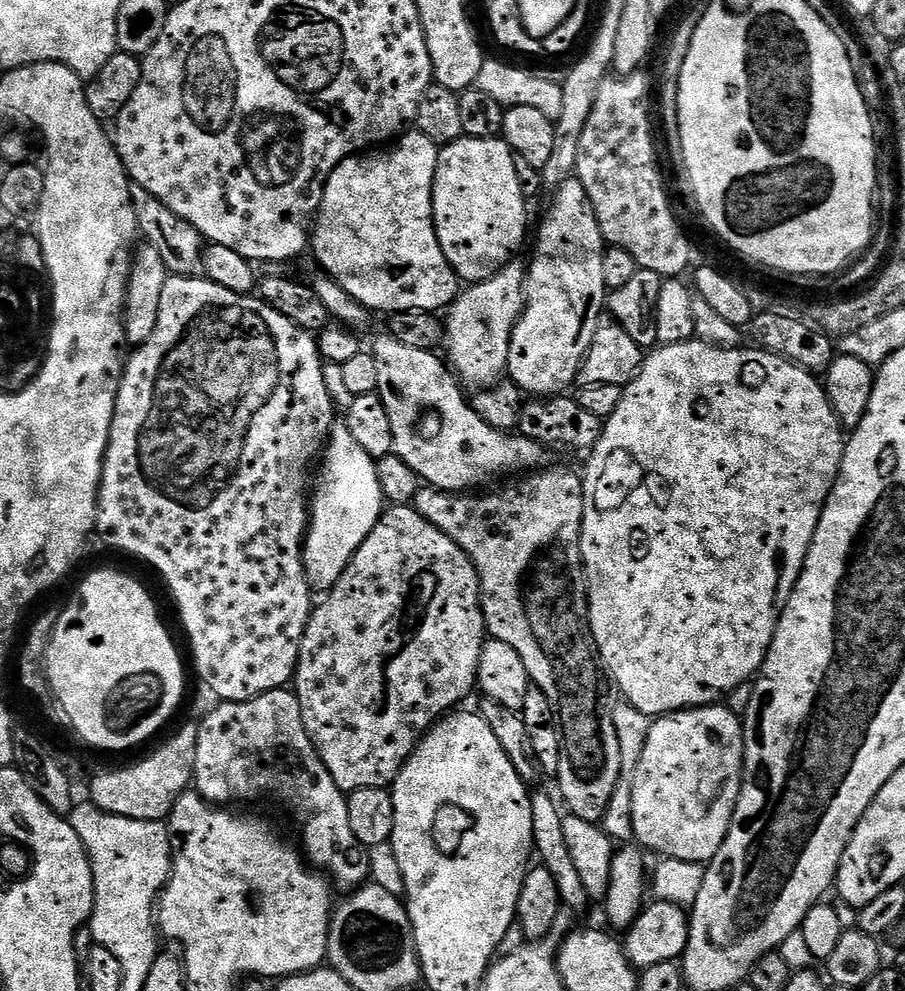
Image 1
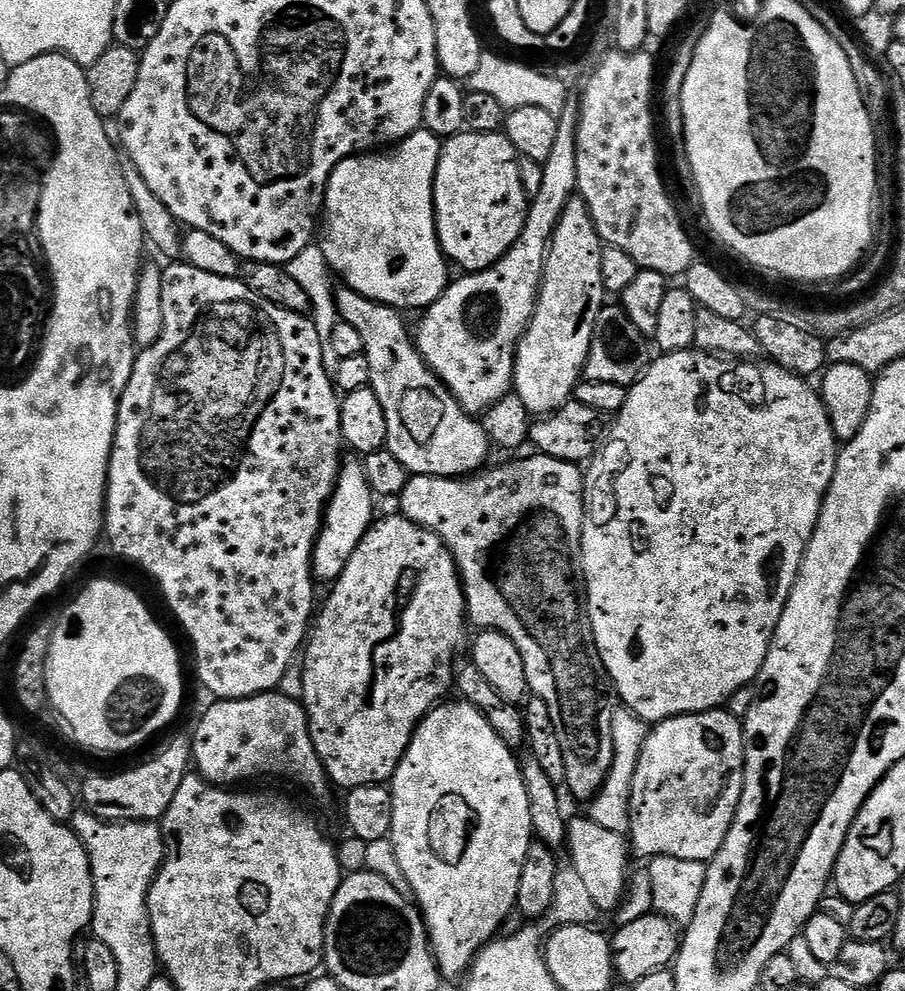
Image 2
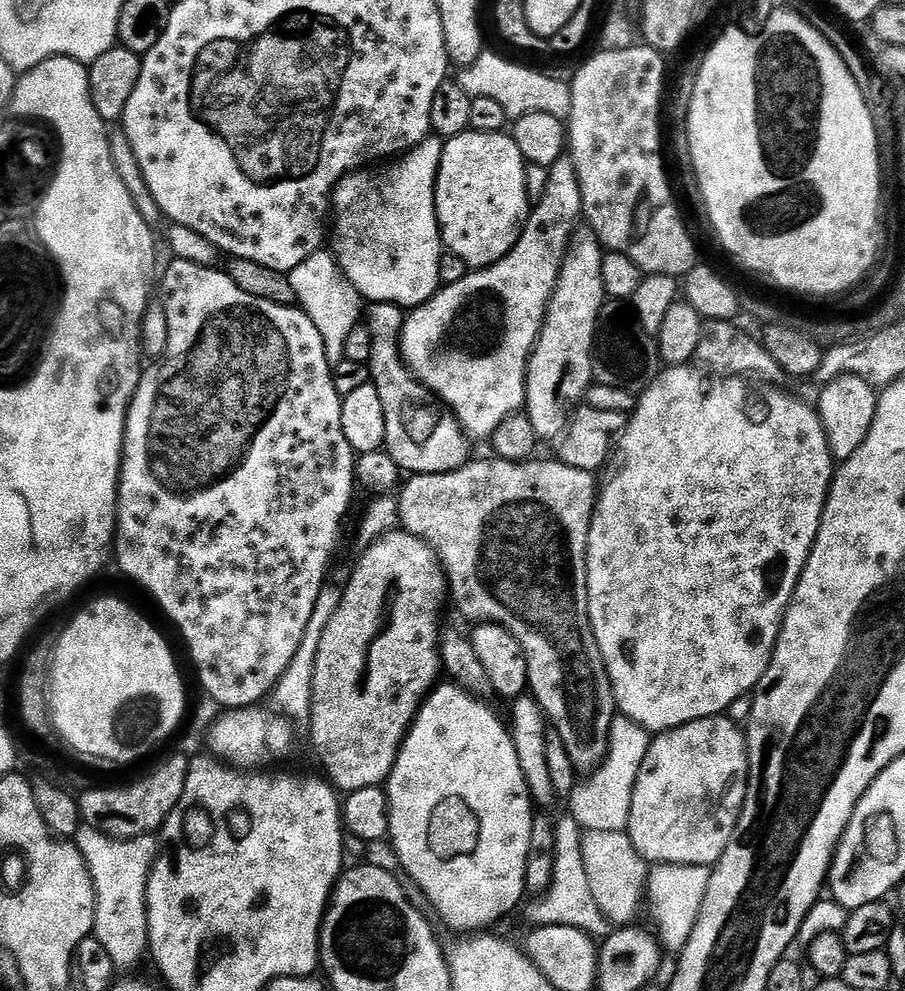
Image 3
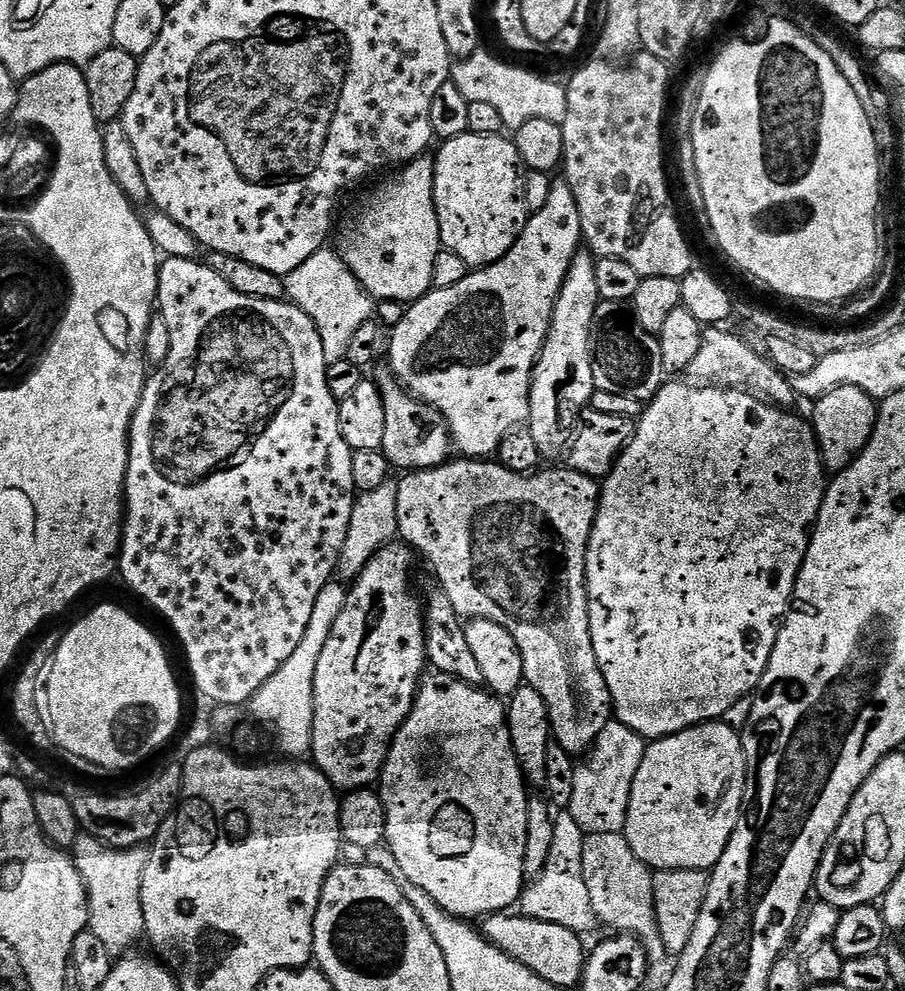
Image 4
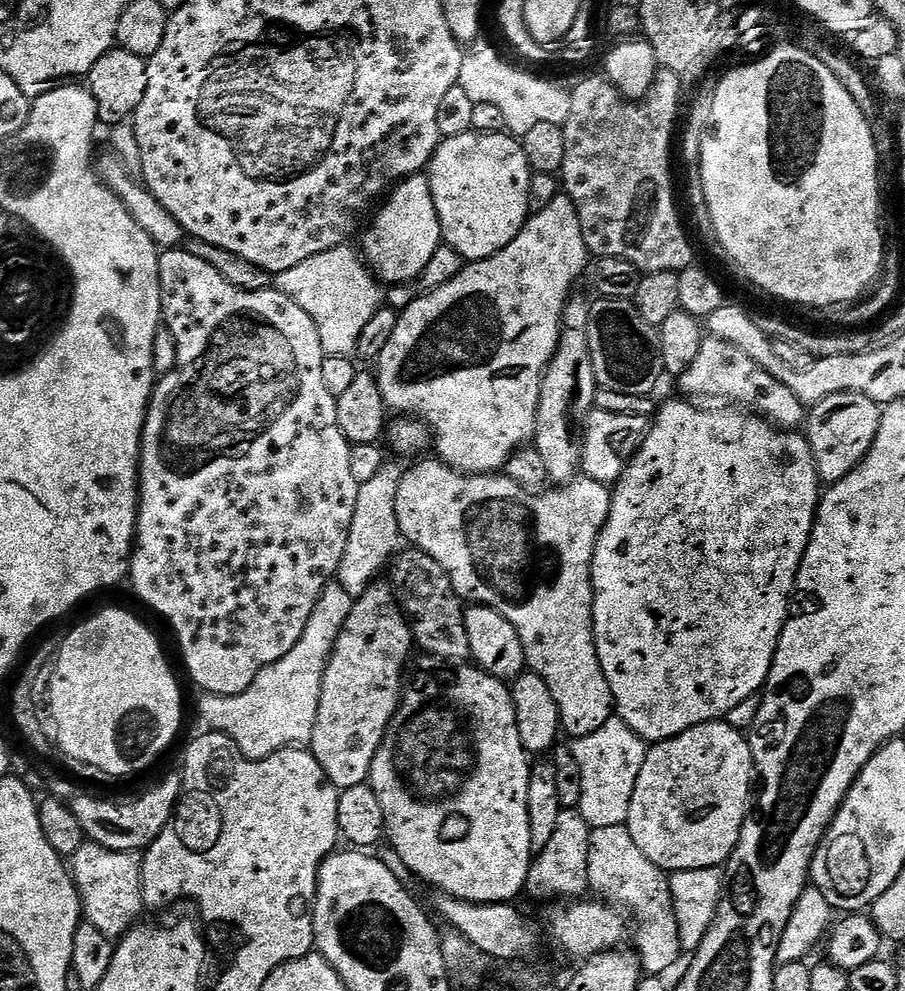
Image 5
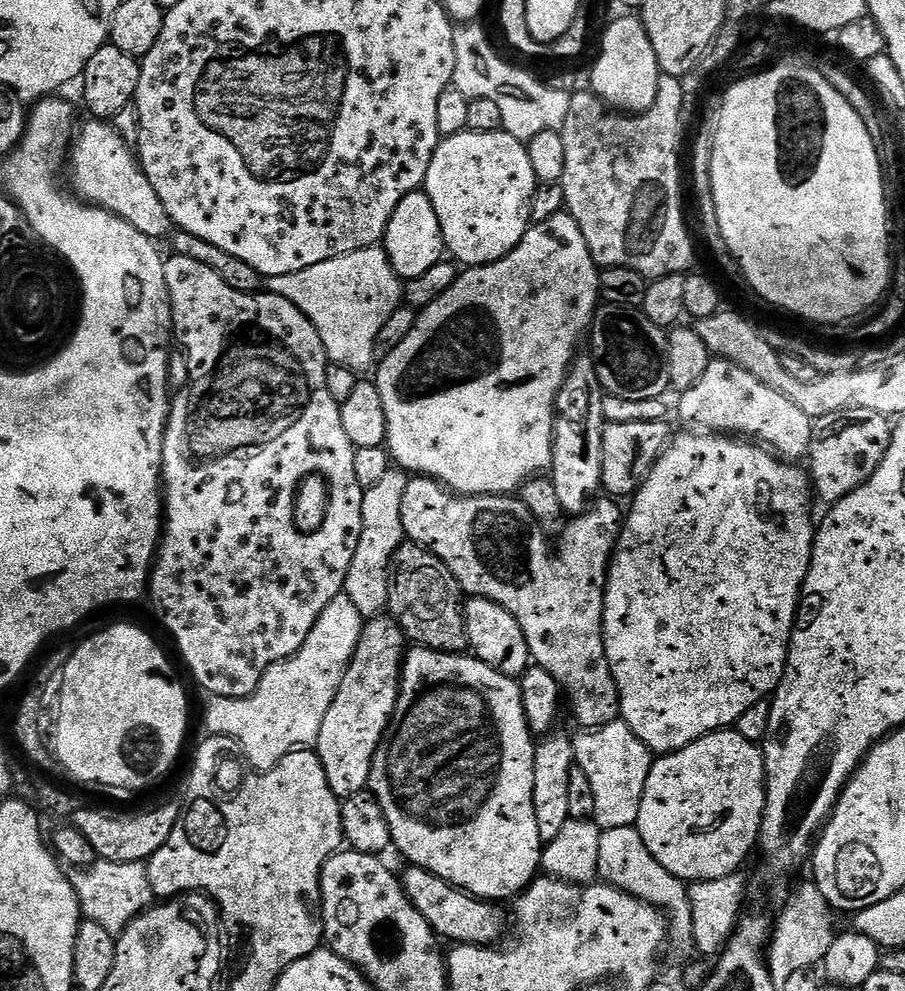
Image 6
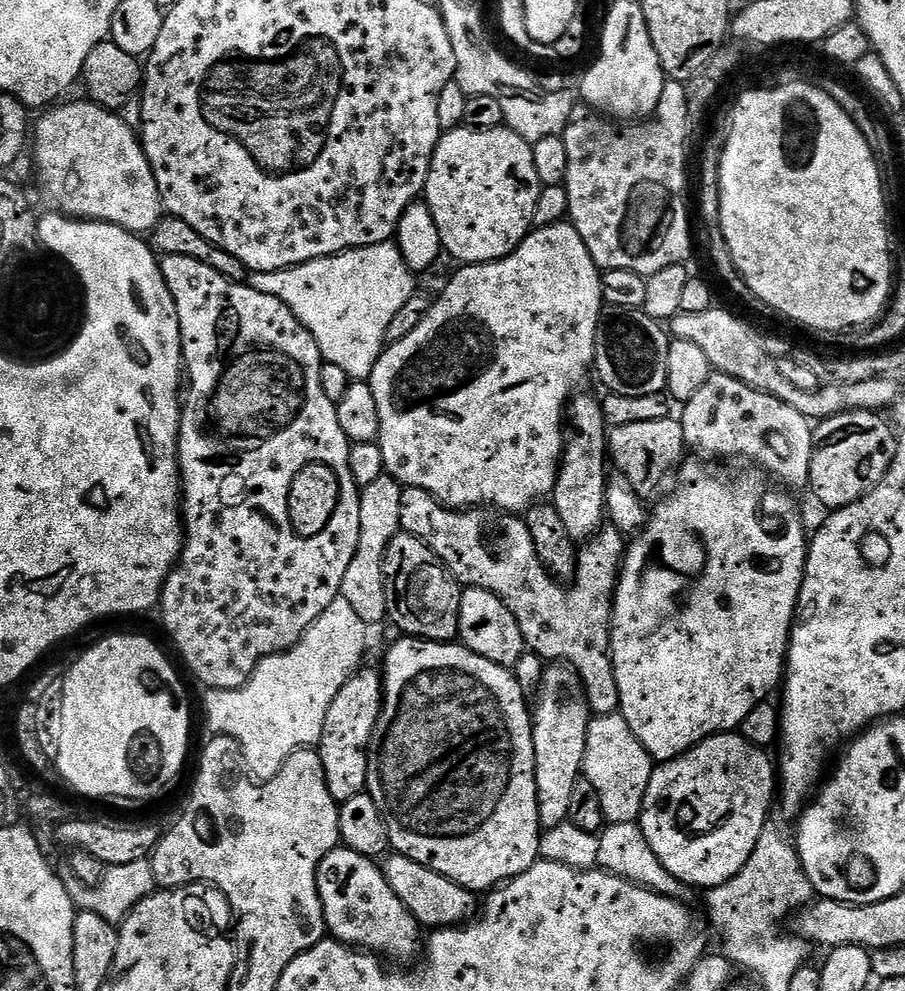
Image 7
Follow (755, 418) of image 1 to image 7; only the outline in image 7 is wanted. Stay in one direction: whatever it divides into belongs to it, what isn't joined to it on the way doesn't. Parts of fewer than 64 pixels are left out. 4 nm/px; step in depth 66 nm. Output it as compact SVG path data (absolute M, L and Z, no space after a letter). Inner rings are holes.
M704 464L683 465L679 473L680 484L656 509L651 509L642 531L636 540L627 545L620 570L620 581L616 584L616 602L612 605L612 665L614 678L618 682L620 715L630 722L630 730L646 746L653 761L673 760L683 752L701 744L706 738L719 736L722 732L739 729L740 723L754 710L754 706L765 703L772 691L781 687L786 675L788 642L792 639L792 625L800 603L800 587L804 581L804 567L808 561L809 533L804 533L804 520L796 504L787 496L783 487L777 486L763 471L748 470L731 484Z

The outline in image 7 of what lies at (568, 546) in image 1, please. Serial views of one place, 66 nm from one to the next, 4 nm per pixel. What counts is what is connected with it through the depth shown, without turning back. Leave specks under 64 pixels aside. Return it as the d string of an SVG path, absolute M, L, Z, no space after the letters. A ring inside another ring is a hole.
M404 488L402 494L401 529L414 534L454 574L461 585L490 590L514 614L524 635L524 643L545 662L563 662L576 669L582 678L588 695L588 706L598 716L605 716L620 707L618 682L614 678L612 665L612 605L616 602L616 584L620 581L620 570L626 551L626 536L615 526L605 526L595 537L579 549L576 558L576 574L565 586L554 579L542 566L538 550L534 550L534 538L530 538L527 519L511 512L502 512L491 506L477 506L467 510L447 507L435 500L426 490Z

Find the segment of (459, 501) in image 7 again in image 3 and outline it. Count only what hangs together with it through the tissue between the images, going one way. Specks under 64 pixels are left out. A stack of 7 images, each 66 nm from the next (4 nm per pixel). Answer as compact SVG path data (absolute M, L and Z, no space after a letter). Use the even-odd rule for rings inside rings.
M565 154L554 162L554 166L548 169L548 181L546 182L546 194L529 211L528 220L524 224L522 234L518 242L510 249L498 262L494 262L489 268L469 271L467 276L462 278L462 282L444 284L437 291L435 296L431 296L426 303L419 308L411 309L404 317L404 329L400 331L400 355L403 356L405 364L412 370L412 375L421 380L447 407L452 409L460 427L464 429L469 437L484 436L491 437L492 432L498 428L507 416L513 416L515 412L521 411L525 407L524 402L524 379L528 372L528 359L532 357L532 350L536 347L536 340L540 337L540 331L544 325L544 315L548 313L548 303L552 300L552 295L556 289L556 282L560 277L560 266L564 261L564 254L570 243L570 237L577 229L576 219L581 219L584 207L582 206L582 190L578 186L578 174L572 165L571 156Z

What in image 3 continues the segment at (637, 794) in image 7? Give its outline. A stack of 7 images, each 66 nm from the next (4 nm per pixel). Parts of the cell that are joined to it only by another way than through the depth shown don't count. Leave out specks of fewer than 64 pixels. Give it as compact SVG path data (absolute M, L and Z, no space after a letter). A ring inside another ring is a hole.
M617 715L612 719L608 735L608 756L597 766L595 772L577 783L571 796L567 797L567 811L580 824L584 832L610 830L627 832L630 822L630 806L634 802L634 786L638 782L638 770L646 762L653 737L638 722Z

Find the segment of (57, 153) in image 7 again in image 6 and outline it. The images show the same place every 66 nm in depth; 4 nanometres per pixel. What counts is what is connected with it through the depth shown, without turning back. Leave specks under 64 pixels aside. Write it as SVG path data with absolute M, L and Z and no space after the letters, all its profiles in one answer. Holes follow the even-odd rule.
M95 118L89 119L84 129L75 133L70 145L70 164L72 160L72 184L75 195L97 208L115 212L134 230L146 234L154 242L167 237L173 231L172 219L166 214L166 206L154 194L150 178L140 168L140 161L133 145L120 136L120 131L111 123Z

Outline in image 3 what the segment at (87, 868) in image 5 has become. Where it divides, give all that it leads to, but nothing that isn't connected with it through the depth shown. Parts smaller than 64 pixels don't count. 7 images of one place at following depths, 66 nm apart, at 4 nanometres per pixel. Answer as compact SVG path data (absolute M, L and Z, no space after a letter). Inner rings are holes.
M81 826L77 830L74 843L82 858L88 864L92 875L92 885L96 891L96 926L94 935L114 958L117 969L132 968L140 959L149 955L148 951L148 879L152 865L158 855L158 840L155 835L134 836L129 840L116 840L113 836L103 836L98 830Z

